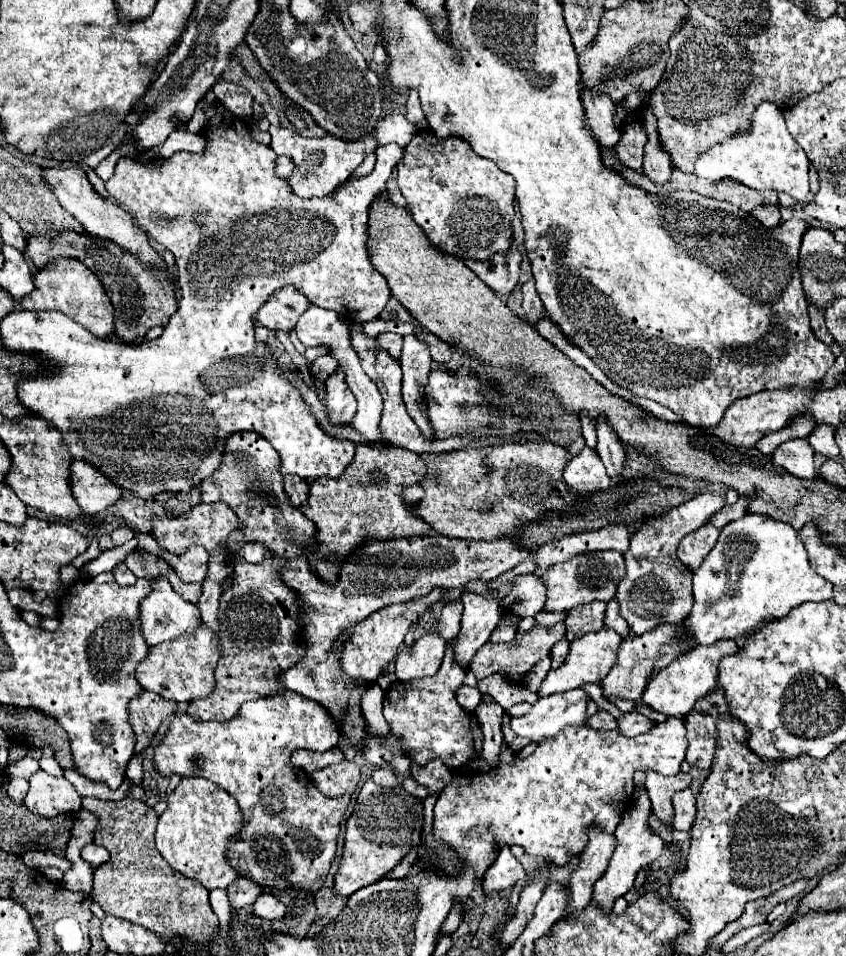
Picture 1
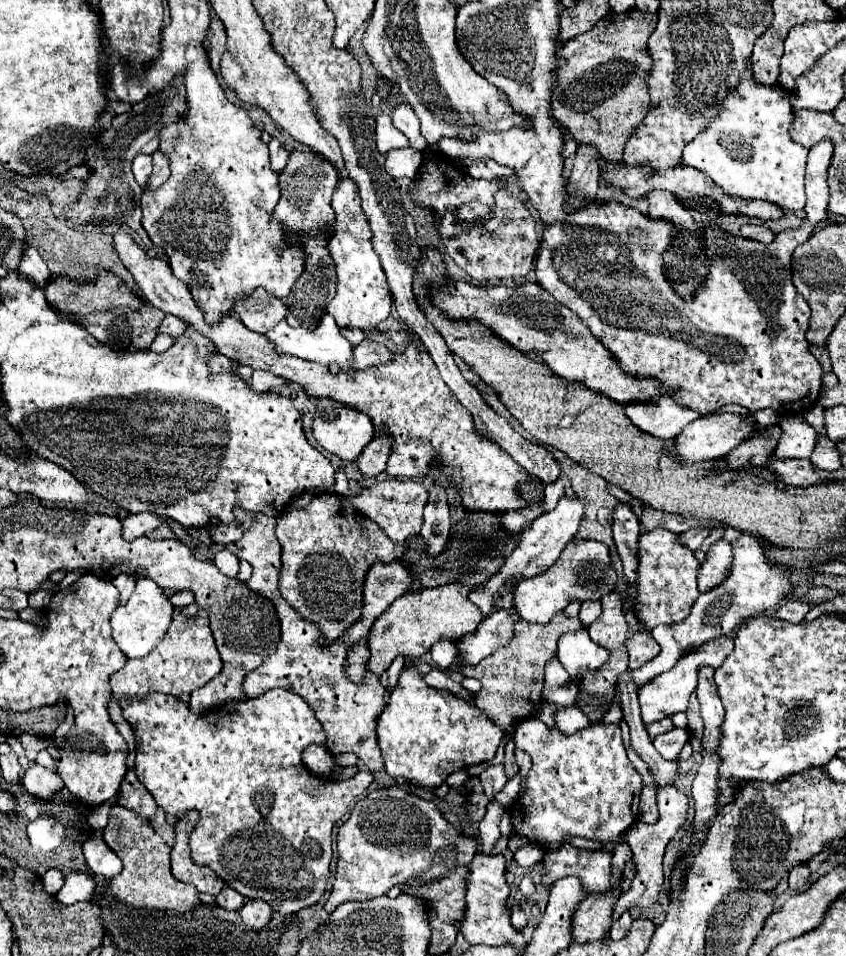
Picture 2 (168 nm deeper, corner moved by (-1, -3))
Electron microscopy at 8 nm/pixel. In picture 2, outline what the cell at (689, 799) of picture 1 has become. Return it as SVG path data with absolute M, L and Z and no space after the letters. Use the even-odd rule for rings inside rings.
M666 785L662 789L656 791L656 799L658 799L658 809L660 809L660 819L654 825L646 825L646 823L636 823L632 825L632 829L628 829L626 837L628 837L628 845L632 849L634 855L634 863L636 863L636 875L632 881L630 891L626 891L614 905L614 913L612 913L612 921L616 921L622 913L626 913L632 907L640 907L646 909L650 907L656 899L658 893L662 889L664 883L664 873L662 873L662 857L664 857L664 849L668 845L668 841L676 835L676 831L684 825L686 819L686 811L688 811L688 797L684 793L680 793L676 787Z

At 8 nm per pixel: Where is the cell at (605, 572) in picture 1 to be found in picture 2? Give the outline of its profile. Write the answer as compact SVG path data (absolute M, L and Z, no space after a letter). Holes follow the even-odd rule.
M570 541L558 561L544 573L524 579L514 587L514 607L522 619L546 623L554 613L562 611L572 599L600 599L616 585L616 571L610 561L608 547L598 541Z

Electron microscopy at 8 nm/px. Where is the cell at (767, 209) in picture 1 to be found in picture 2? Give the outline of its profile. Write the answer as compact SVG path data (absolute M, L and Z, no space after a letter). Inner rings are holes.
M744 225L744 227L740 229L740 237L744 237L744 239L754 239L754 241L762 241L762 243L770 243L776 235L774 235L768 227Z

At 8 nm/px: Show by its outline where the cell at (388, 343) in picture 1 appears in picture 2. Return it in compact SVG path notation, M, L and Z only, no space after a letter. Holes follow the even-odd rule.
M364 339L362 343L358 343L354 347L352 365L356 365L356 369L366 369L366 367L380 365L386 361L392 361L392 351L388 351L382 343L374 343L370 339Z

